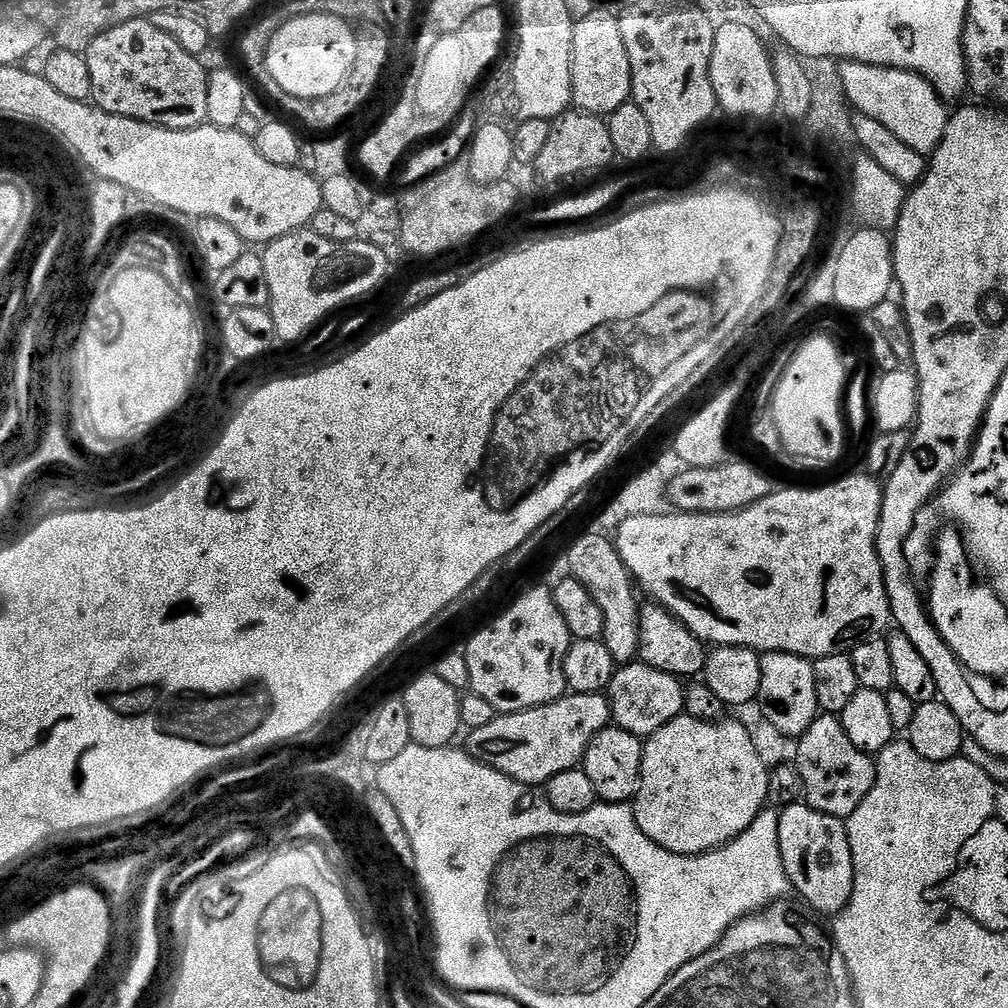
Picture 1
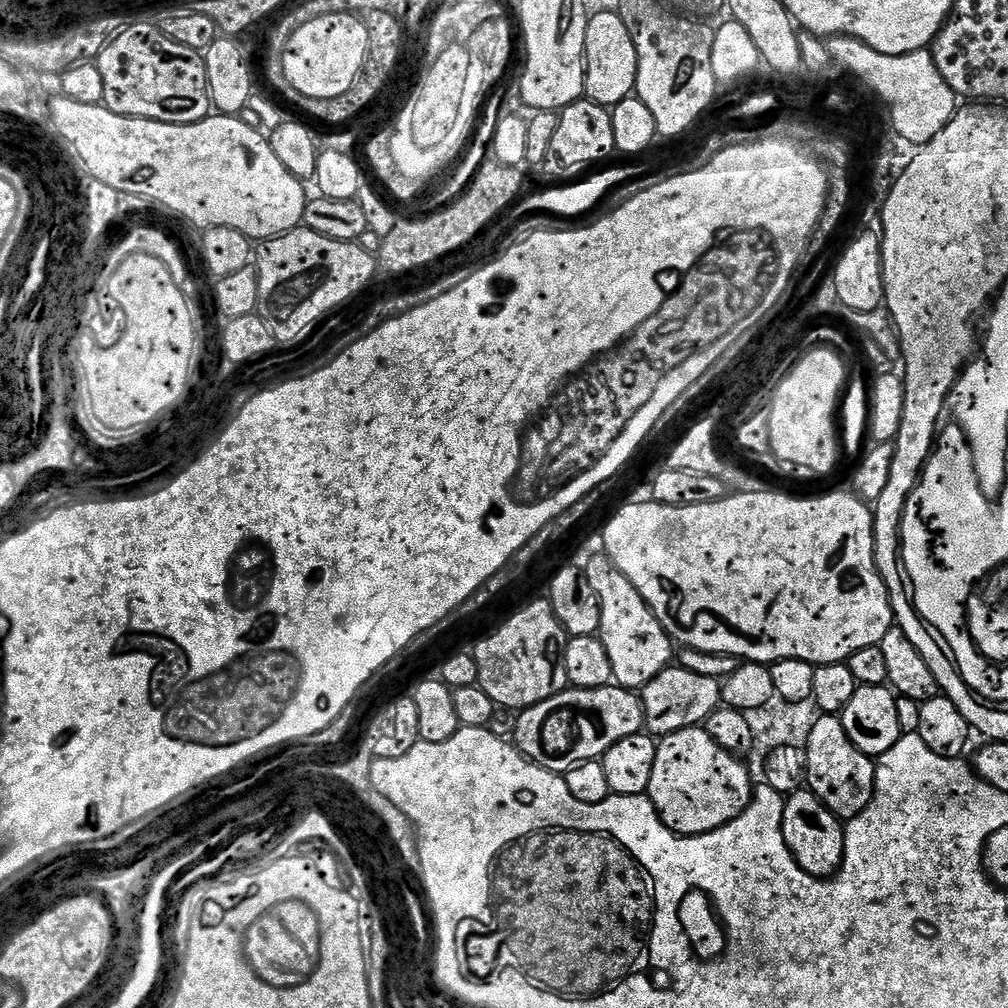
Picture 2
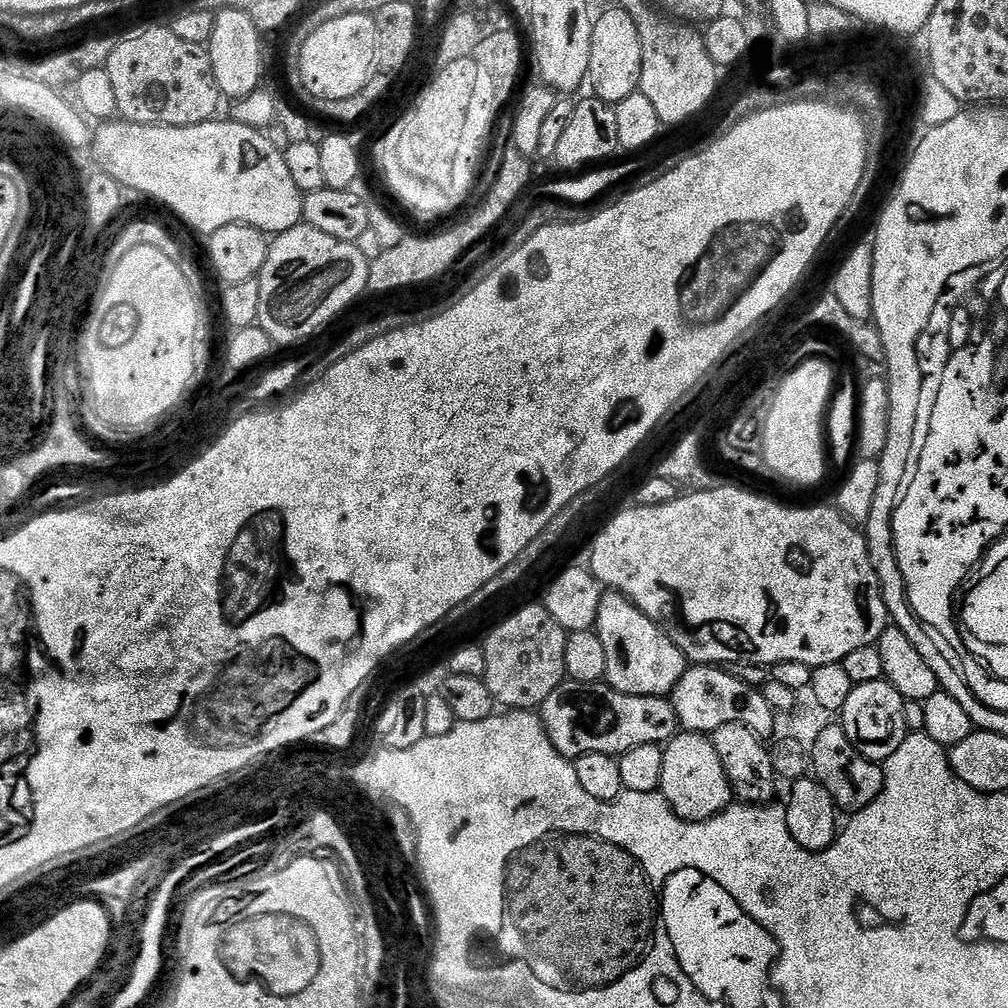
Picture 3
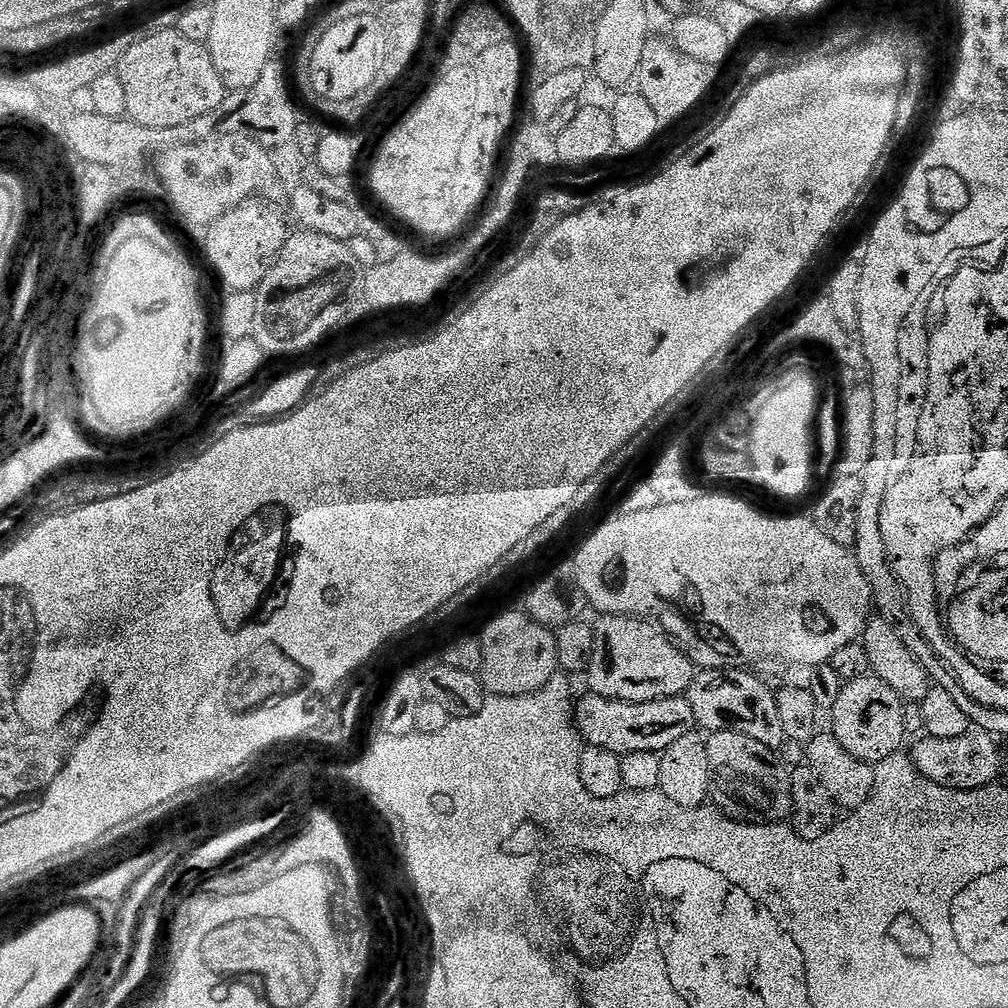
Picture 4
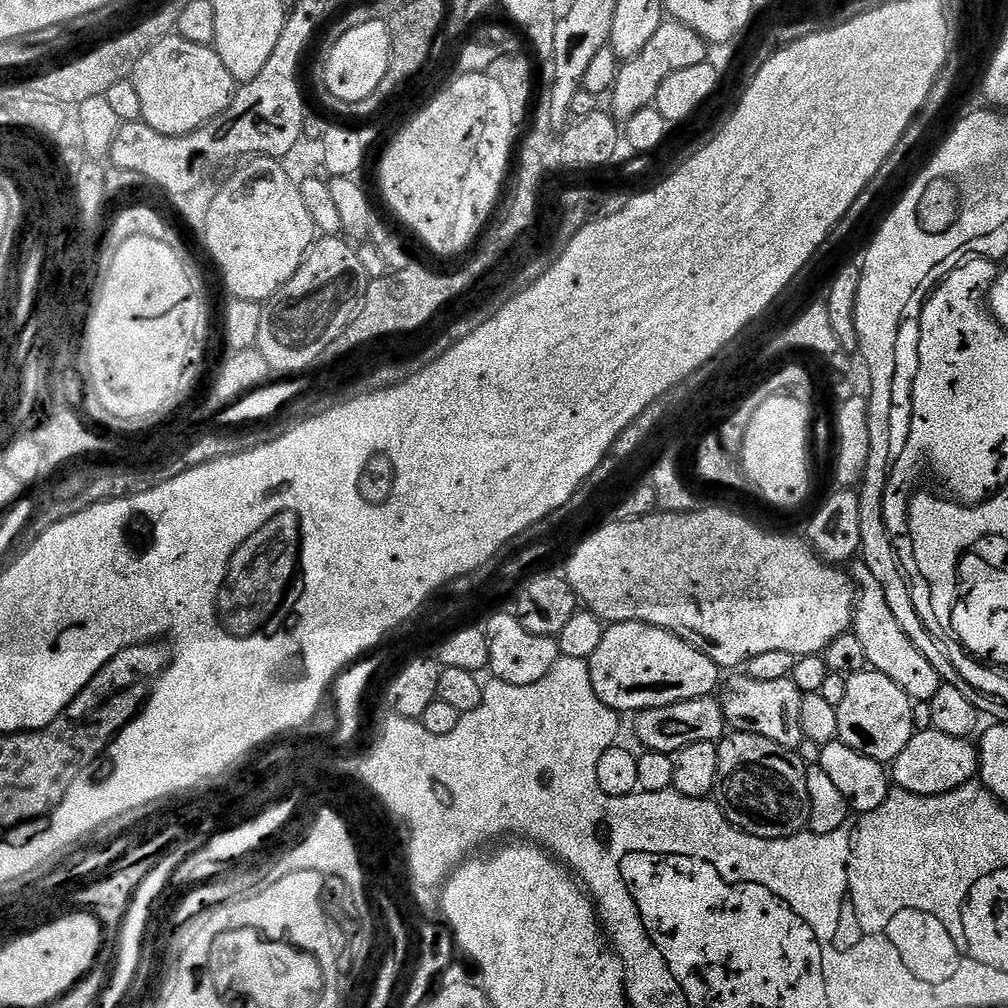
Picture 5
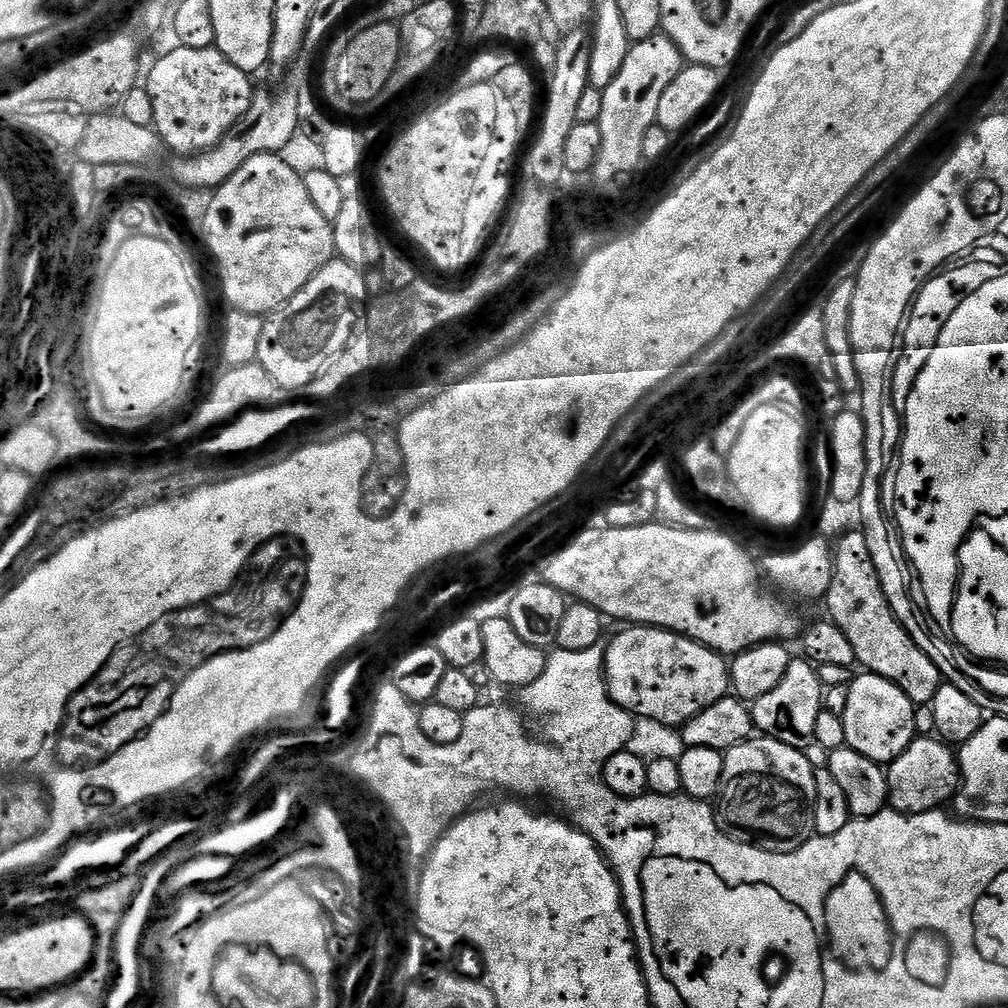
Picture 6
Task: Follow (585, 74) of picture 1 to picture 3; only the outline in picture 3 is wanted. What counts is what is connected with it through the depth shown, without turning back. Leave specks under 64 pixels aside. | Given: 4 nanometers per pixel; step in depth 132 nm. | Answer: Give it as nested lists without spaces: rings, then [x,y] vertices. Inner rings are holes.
[[[619,6],[608,8],[595,17],[590,42],[590,66],[587,79],[592,80],[595,99],[604,100],[615,106],[623,99],[634,95],[640,87],[642,74],[642,41],[638,38],[638,26],[634,26],[634,18],[626,14]]]

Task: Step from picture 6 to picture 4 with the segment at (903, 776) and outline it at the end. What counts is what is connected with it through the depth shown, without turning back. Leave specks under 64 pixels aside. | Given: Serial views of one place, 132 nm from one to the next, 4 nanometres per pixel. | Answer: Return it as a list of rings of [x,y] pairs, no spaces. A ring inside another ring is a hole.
[[[973,730],[958,738],[934,738],[925,735],[917,739],[910,749],[916,769],[930,782],[950,790],[978,790],[997,783],[1004,768],[1004,756],[1000,753],[1001,741],[991,732]]]

